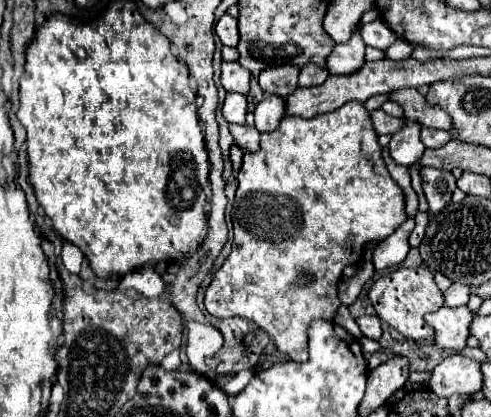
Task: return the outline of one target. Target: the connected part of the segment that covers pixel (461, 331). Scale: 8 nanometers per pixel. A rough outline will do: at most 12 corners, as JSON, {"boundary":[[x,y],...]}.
{"boundary":[[443,306],[425,320],[435,346],[459,352],[473,312]]}

